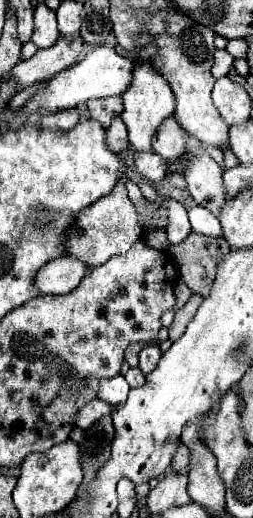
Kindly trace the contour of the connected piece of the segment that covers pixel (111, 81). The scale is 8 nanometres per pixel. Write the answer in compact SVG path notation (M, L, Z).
M98 46L94 50L90 50L84 60L80 60L78 64L58 72L46 88L38 90L26 104L24 110L36 112L36 110L66 110L72 106L78 106L90 98L106 98L106 96L118 96L124 94L126 88L132 82L132 68L134 68L134 60L128 56L120 56L114 48L108 46Z

